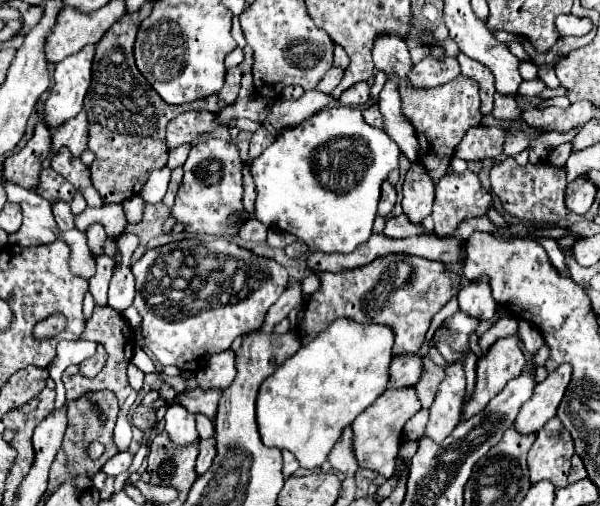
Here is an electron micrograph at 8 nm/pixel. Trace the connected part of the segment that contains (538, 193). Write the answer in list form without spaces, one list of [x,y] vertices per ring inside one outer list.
[[[507,157],[505,161],[493,165],[491,169],[491,187],[493,193],[501,199],[505,211],[513,217],[517,217],[523,223],[535,223],[535,225],[551,225],[567,215],[565,207],[565,169],[551,167],[547,161],[541,161],[539,165],[527,163],[525,167],[517,165],[513,157]]]

